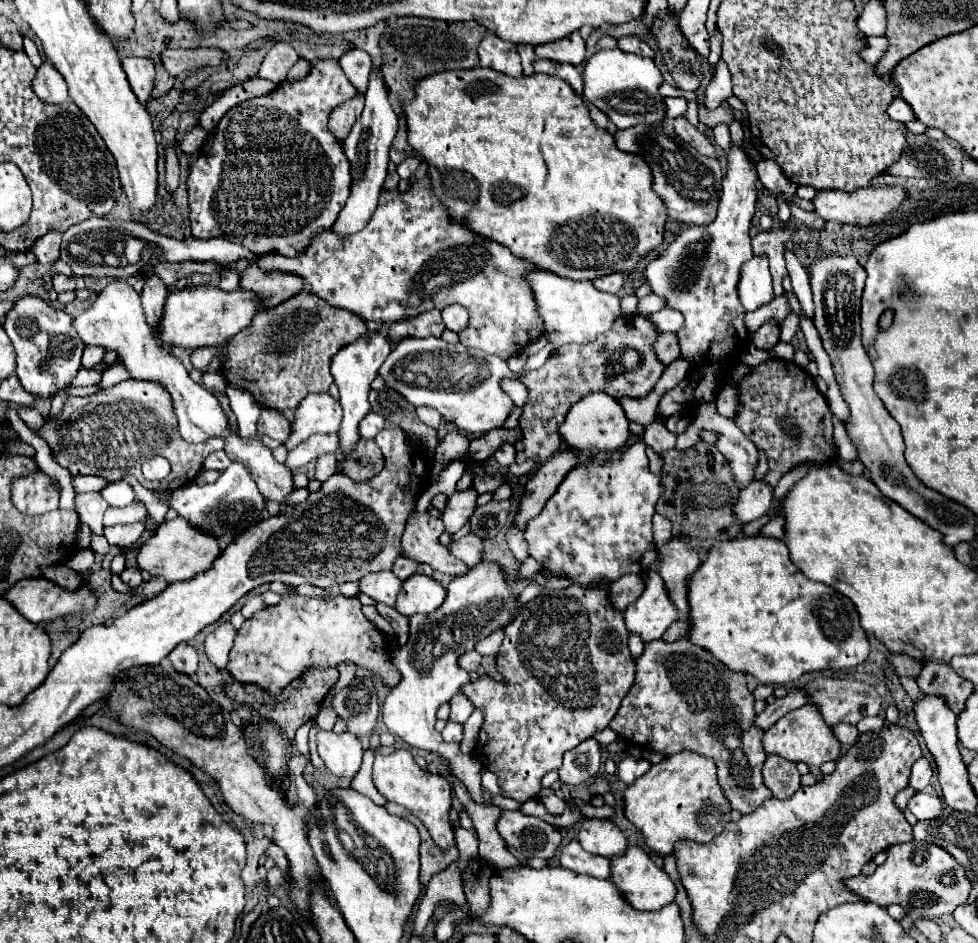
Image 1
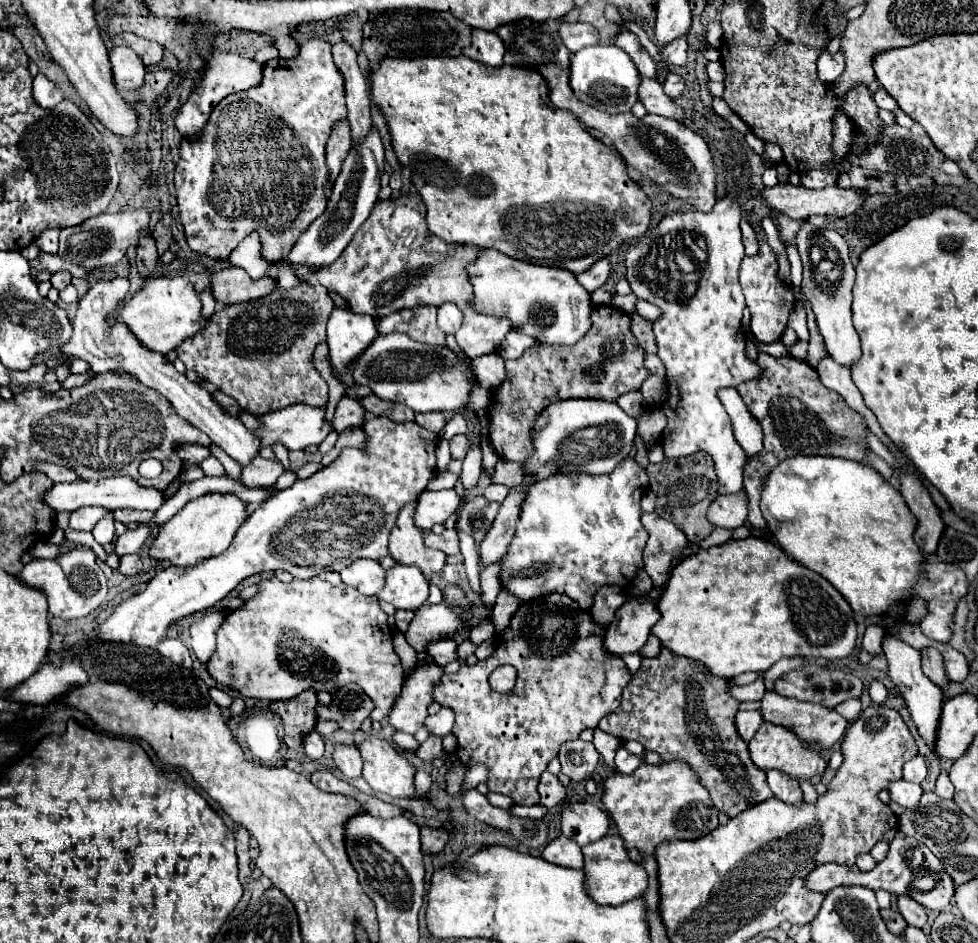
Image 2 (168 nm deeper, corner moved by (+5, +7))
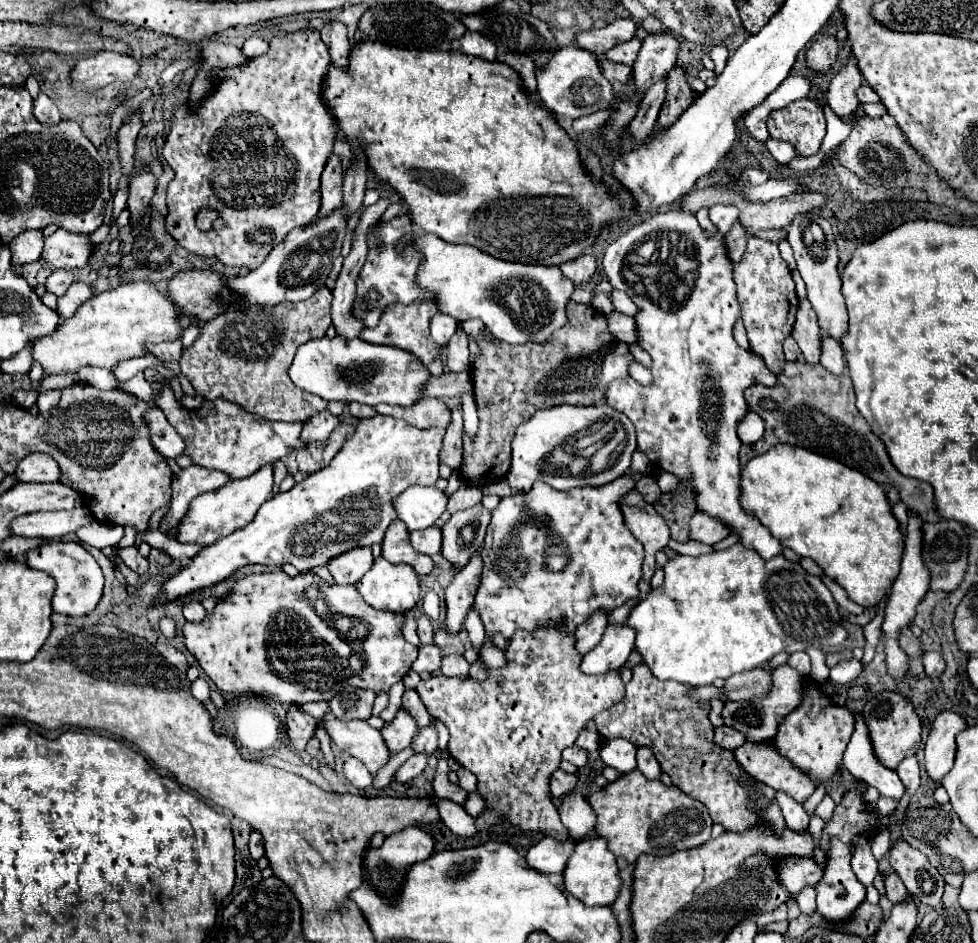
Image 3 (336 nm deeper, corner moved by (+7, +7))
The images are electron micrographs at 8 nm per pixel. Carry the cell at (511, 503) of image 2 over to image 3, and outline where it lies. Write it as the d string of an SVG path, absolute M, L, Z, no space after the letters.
M477 550L473 554L473 560L461 568L461 572L455 572L453 582L445 590L445 602L447 602L447 622L445 628L449 632L457 632L463 628L465 616L473 604L473 596L477 590L477 584L481 580L481 552Z

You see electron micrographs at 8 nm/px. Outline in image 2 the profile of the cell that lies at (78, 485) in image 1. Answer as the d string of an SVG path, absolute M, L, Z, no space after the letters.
M37 462L35 464L35 472L41 472L45 476L49 476L53 482L73 482L77 476L75 472L71 472L69 468L57 466L57 464L49 464L49 462Z

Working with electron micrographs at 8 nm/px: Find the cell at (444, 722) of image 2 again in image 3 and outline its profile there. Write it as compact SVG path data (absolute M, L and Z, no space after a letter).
M433 724L417 728L417 734L413 738L413 748L415 752L435 752L437 750L437 728Z

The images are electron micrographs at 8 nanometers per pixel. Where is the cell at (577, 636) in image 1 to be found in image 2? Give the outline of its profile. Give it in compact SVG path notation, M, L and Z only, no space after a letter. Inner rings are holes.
M551 594L551 596L545 596L543 600L537 600L535 604L521 604L509 624L509 628L505 630L503 638L497 640L497 650L493 652L491 658L487 660L481 660L477 662L475 666L467 666L467 664L461 664L461 668L455 672L455 674L449 674L449 676L441 676L439 682L435 684L433 688L433 700L439 702L441 706L447 706L455 712L455 726L453 726L453 734L457 738L457 758L467 766L475 766L475 764L483 764L487 766L489 770L489 776L487 776L487 786L491 792L499 792L499 794L505 794L509 796L515 804L519 806L533 806L533 804L539 804L539 792L537 792L537 784L539 784L539 778L541 774L545 772L547 764L559 754L559 748L563 742L567 740L577 740L579 734L585 730L585 728L597 728L599 720L607 714L611 714L613 710L617 710L619 702L621 702L621 692L623 688L629 684L631 680L631 674L627 672L627 666L623 664L621 658L617 656L611 656L607 652L603 652L603 636L605 636L605 626L601 624L595 624L595 620L591 620L591 616L587 612L579 612L579 608L575 608L575 604L571 604L571 600L567 600L567 596L559 596L559 594ZM503 664L511 664L515 670L517 670L517 684L511 692L507 694L499 694L499 692L493 692L491 686L489 686L489 674L497 668L497 666L503 666Z

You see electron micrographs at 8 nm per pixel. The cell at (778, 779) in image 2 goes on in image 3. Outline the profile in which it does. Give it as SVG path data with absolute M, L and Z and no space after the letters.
M777 792L775 796L777 796L777 802L779 802L781 810L783 810L783 818L785 818L787 826L791 830L797 830L797 832L799 830L807 830L807 826L809 826L809 814L805 812L803 804L797 804L797 800L785 796L783 792Z

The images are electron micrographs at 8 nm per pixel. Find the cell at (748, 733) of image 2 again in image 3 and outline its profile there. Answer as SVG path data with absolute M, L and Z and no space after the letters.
M721 726L721 728L715 728L715 744L727 748L727 750L735 750L739 748L741 744L745 742L745 738L741 736L741 732L737 732L735 728L729 728L729 726Z

